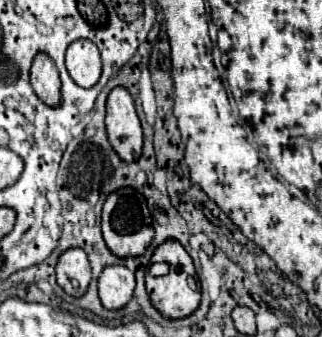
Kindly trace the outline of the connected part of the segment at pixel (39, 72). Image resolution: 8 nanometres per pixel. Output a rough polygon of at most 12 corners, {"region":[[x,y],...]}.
{"region":[[48,54],[34,56],[30,82],[42,102],[60,104],[60,78]]}

